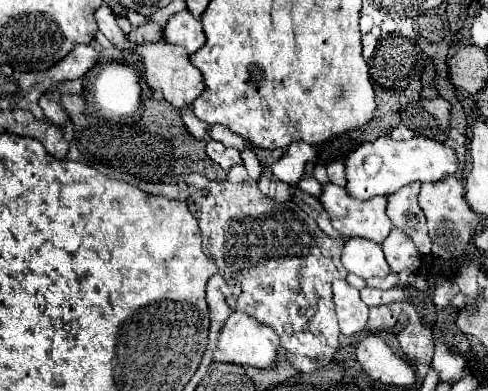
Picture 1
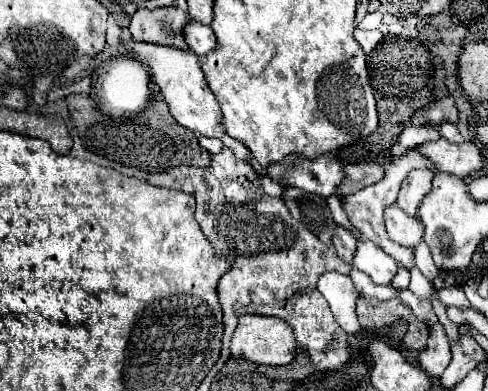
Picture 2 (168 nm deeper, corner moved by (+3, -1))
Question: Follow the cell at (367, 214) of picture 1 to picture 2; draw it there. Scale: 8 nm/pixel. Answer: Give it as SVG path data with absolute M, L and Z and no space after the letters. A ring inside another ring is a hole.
M401 160L401 162L393 164L393 166L385 172L385 178L379 180L377 184L371 184L371 186L367 186L367 188L355 192L355 194L349 194L349 196L343 196L343 198L341 198L343 210L347 212L351 224L361 232L361 236L367 238L367 240L371 240L371 242L375 242L375 244L377 244L379 248L383 248L389 256L393 256L399 266L405 266L405 268L415 266L415 264L413 264L413 252L411 252L411 250L405 250L405 248L401 248L401 246L397 246L397 244L393 244L393 242L389 240L387 230L385 230L385 224L383 224L383 212L385 212L385 208L389 208L389 204L395 204L399 186L401 186L401 182L405 180L405 176L407 176L409 172L411 172L411 160Z

